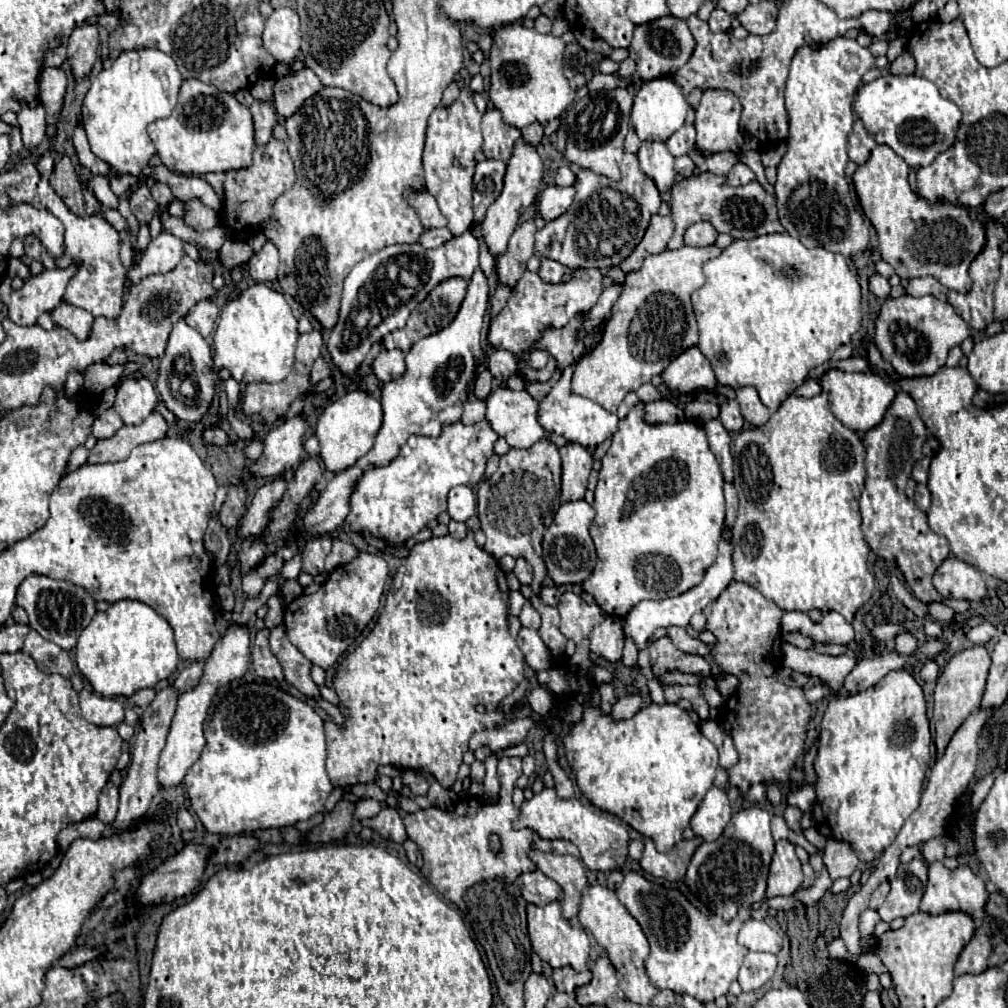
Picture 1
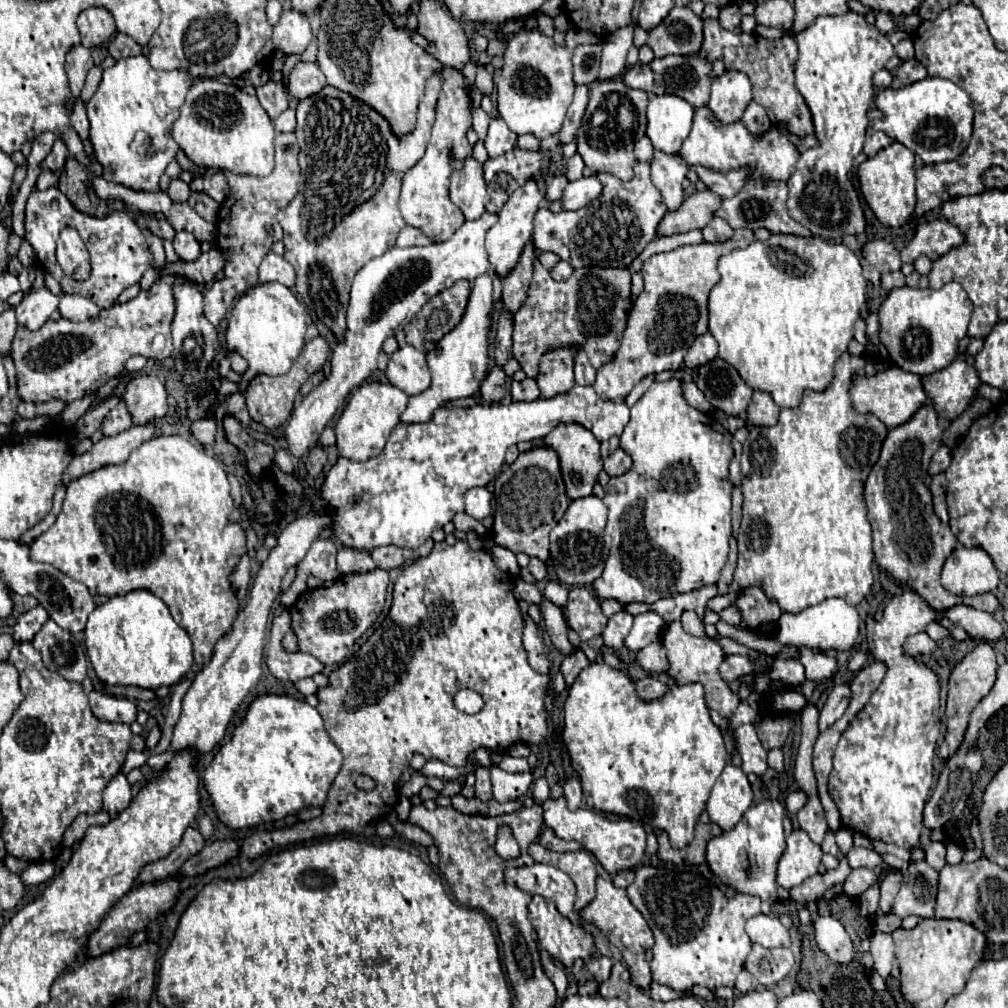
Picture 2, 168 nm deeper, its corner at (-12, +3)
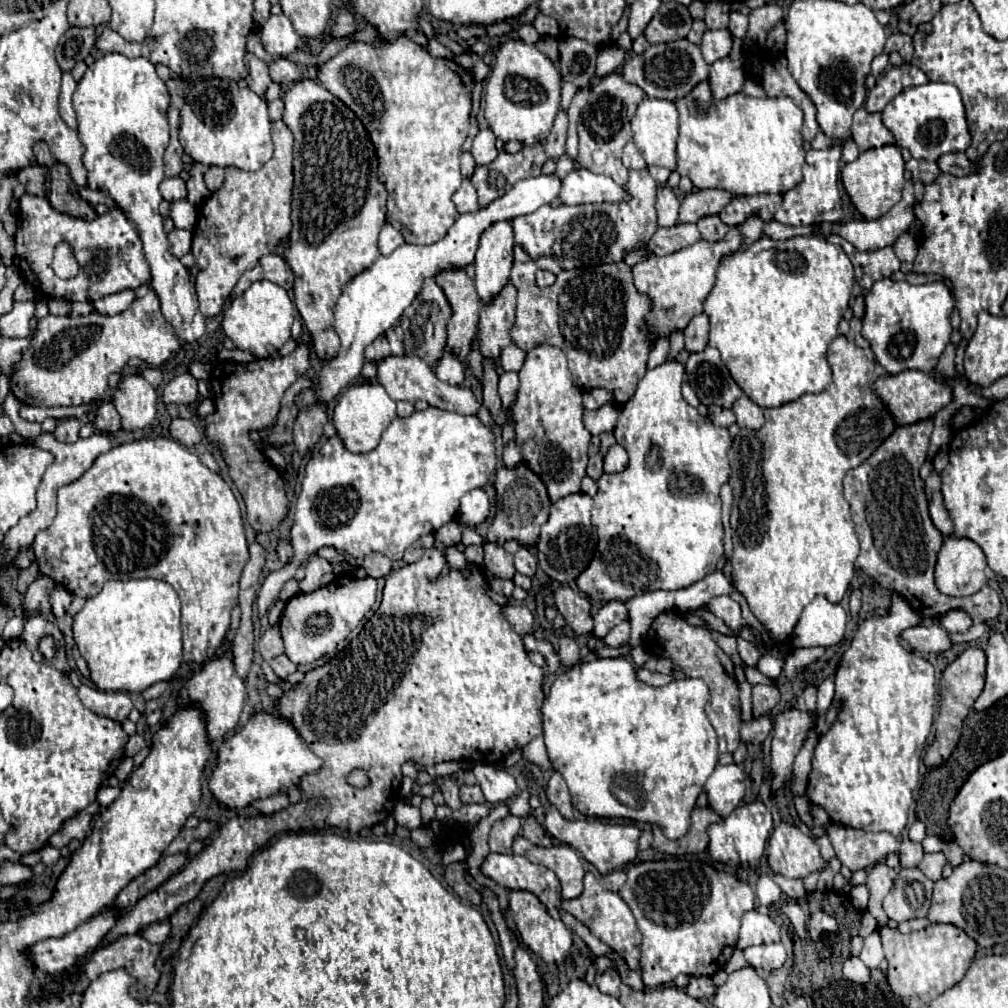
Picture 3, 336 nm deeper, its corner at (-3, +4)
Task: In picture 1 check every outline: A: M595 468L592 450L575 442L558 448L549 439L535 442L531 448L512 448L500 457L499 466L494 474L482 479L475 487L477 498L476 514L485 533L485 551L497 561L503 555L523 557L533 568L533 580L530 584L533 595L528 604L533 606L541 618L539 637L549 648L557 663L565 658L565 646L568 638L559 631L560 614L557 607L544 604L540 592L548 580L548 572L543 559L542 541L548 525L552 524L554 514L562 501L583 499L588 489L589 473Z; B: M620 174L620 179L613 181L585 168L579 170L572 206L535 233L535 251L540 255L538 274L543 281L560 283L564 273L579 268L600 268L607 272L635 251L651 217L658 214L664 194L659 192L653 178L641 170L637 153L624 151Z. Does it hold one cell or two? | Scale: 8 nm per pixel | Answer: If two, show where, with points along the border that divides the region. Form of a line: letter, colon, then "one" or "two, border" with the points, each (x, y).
A: two, border (559, 448), (558, 452), (561, 459), (559, 499), (561, 501)
B: two, border (540, 257), (544, 256), (555, 259), (567, 270)

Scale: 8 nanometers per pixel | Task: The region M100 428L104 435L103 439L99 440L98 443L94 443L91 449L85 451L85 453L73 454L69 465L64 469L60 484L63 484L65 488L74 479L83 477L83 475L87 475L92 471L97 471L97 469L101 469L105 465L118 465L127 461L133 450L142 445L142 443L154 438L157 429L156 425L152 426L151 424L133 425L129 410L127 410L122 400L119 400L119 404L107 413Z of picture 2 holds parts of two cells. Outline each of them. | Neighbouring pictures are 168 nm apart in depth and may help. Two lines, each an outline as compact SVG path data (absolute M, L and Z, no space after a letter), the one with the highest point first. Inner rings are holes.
M122 400L119 404L113 407L102 422L102 429L104 436L119 435L122 431L130 429L133 426L132 417Z
M151 424L133 425L119 435L102 437L85 453L73 454L61 475L60 484L67 488L69 482L78 477L97 471L105 465L118 465L127 461L133 450L154 438L156 429L156 425Z

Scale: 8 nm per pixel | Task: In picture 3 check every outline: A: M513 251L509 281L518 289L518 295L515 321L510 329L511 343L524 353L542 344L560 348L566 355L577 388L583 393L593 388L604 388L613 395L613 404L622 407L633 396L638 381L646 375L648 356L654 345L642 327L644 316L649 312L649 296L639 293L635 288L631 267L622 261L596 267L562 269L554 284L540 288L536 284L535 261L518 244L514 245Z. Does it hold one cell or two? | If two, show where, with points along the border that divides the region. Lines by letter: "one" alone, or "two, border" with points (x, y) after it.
A: one

